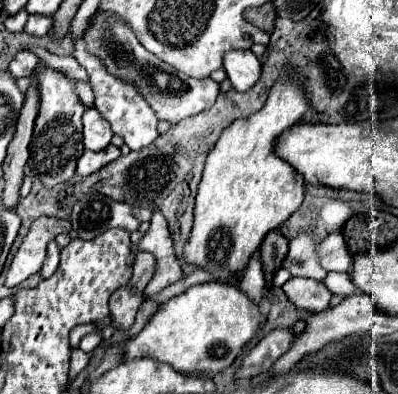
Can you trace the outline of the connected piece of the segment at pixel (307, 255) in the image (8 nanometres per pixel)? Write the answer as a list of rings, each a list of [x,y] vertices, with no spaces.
[[[299,231],[289,241],[289,251],[281,267],[287,269],[293,277],[311,277],[315,281],[323,281],[327,271],[319,263],[317,241],[313,231]]]

